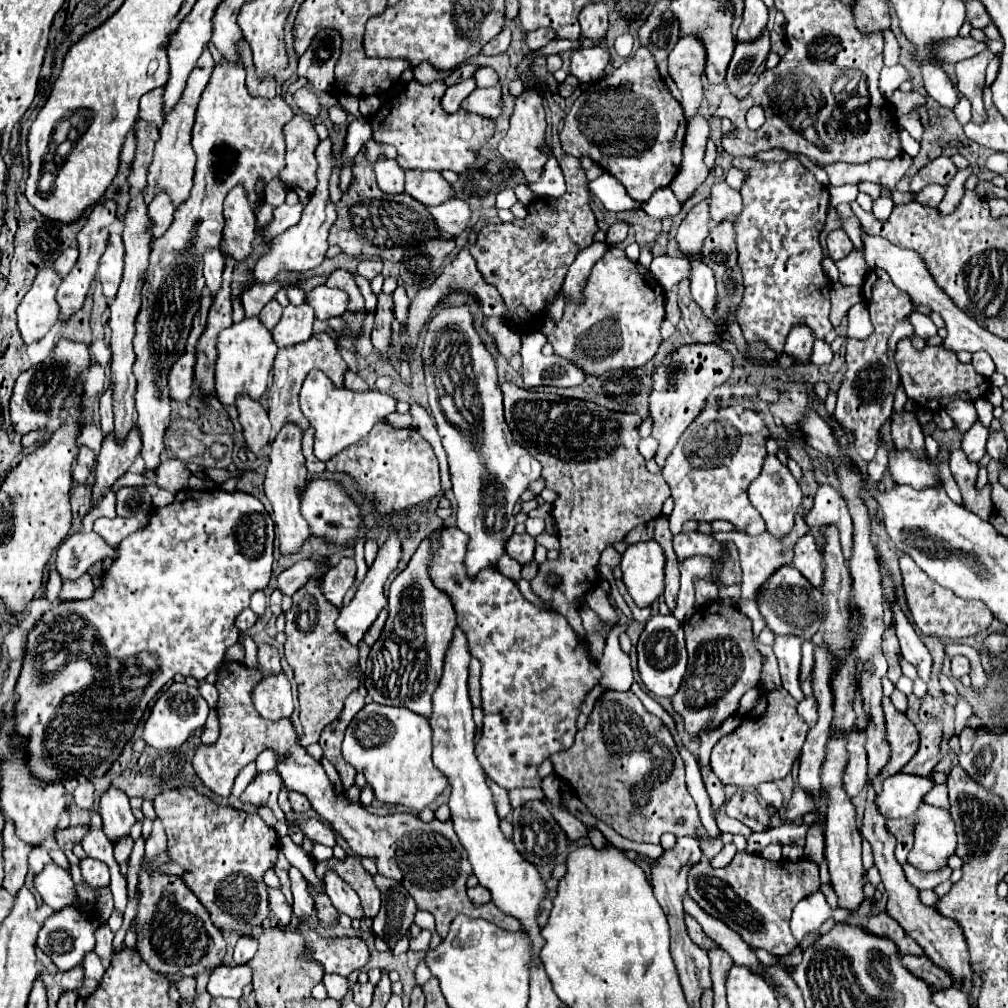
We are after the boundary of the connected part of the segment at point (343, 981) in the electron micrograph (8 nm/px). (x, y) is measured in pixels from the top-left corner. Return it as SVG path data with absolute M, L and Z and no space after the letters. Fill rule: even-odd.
M332 974L332 976L324 976L324 986L326 986L326 990L328 990L328 996L330 998L334 998L334 1000L342 1000L344 996L346 996L346 992L350 990L350 986L348 986L348 978L344 978L344 976L336 976L336 974Z

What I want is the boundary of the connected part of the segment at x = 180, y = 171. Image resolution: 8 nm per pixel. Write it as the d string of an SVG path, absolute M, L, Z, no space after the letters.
M204 48L204 54L198 58L198 64L196 64L196 68L192 70L192 74L188 78L186 90L180 98L180 106L176 106L176 110L172 110L172 114L168 114L164 126L160 128L160 140L156 142L154 160L148 168L148 186L144 190L146 204L150 204L152 198L160 192L166 192L172 198L174 206L180 206L182 202L186 202L190 198L192 176L194 176L194 166L196 166L196 156L194 156L194 150L192 150L192 144L190 144L190 134L192 134L196 106L198 106L198 100L200 100L200 94L202 94L204 86L208 84L212 68L214 68L212 54L208 52L208 48Z

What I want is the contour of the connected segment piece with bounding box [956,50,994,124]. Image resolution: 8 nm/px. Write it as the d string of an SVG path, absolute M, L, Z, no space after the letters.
M990 50L984 54L972 56L968 60L962 60L956 64L956 80L958 90L962 96L966 96L972 102L972 122L980 124L986 120L986 110L982 102L982 88L984 88L984 72L988 62L994 58Z

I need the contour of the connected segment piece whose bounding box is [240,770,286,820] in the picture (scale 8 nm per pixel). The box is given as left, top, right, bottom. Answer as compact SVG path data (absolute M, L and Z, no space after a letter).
M276 770L266 772L266 774L258 774L248 788L242 792L240 802L244 804L254 804L254 806L268 806L278 820L284 820L284 812L278 806L278 792L280 792L280 776L276 774Z

